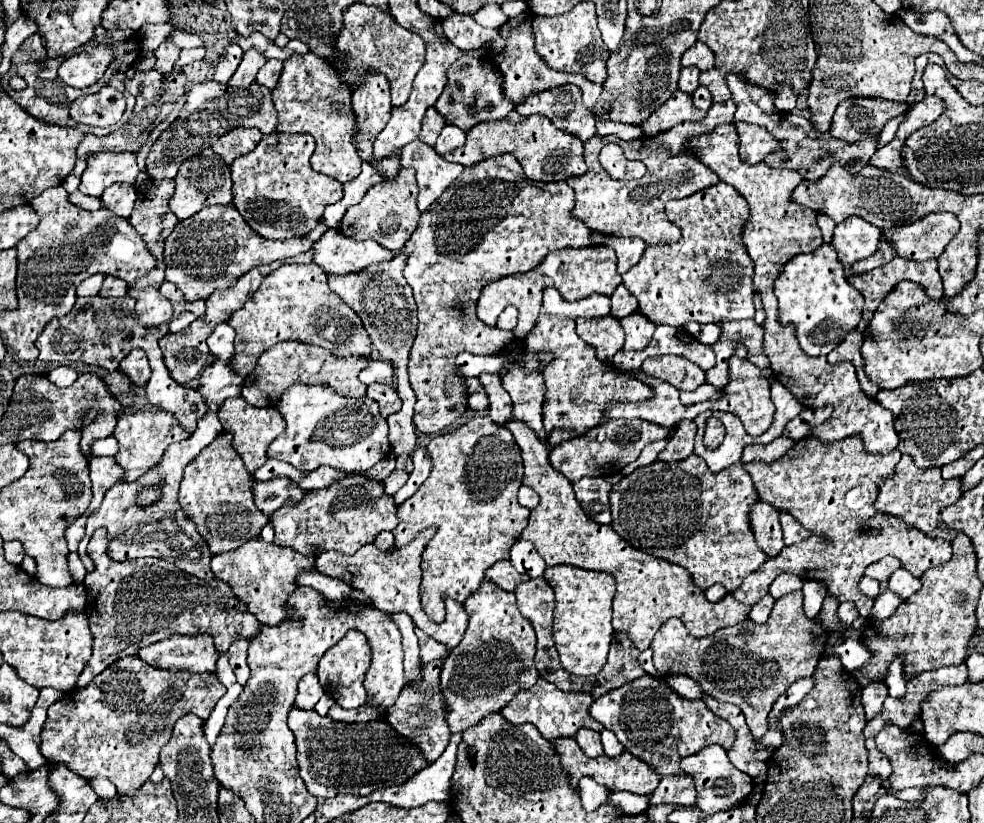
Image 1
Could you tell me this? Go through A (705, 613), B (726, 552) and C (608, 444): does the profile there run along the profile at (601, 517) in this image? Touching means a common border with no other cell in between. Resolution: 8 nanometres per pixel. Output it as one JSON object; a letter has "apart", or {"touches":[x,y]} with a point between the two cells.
{"A":{"touches":[585,511]},"B":{"touches":[609,505]},"C":{"touches":[590,476]}}

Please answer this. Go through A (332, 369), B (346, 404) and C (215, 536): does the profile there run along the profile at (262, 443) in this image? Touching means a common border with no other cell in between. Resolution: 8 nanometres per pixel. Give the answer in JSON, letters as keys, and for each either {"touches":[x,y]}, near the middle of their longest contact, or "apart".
{"A":{"touches":[253,405]},"B":{"touches":[281,433]},"C":{"touches":[237,452]}}

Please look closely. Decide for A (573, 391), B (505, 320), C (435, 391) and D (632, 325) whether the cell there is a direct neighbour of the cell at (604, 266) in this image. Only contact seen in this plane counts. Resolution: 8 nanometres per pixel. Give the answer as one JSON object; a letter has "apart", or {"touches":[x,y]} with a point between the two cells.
{"A":{"touches":[533,325]},"B":{"touches":[503,310]},"C":{"touches":[517,273]},"D":"apart"}

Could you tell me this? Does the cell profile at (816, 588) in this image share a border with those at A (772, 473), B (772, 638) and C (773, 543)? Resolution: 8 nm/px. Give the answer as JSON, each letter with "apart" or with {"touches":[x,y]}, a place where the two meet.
{"A":{"touches":[818,581]},"B":{"touches":[803,609]},"C":"apart"}

